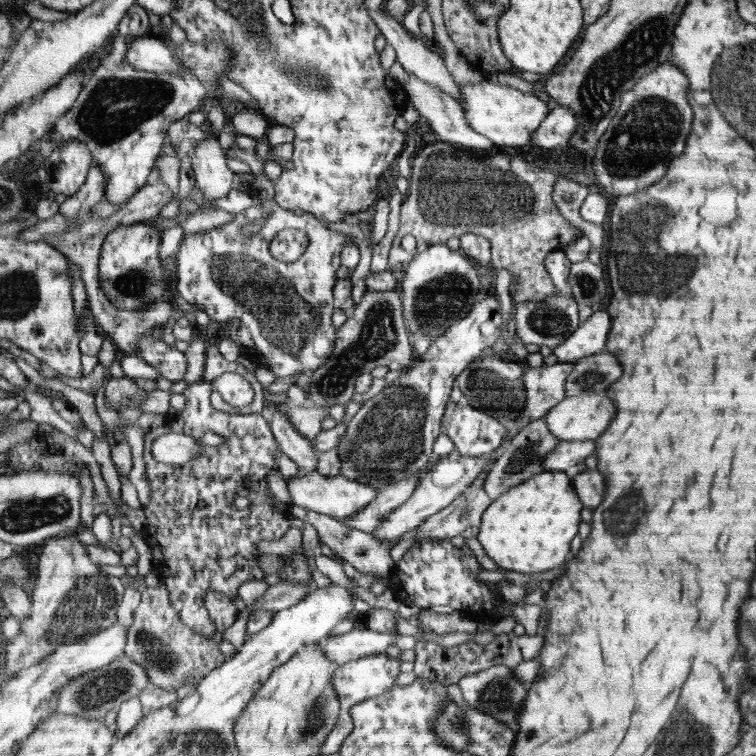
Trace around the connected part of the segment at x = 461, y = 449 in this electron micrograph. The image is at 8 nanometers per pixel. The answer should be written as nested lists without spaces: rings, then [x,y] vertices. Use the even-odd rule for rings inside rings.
[[[449,403],[442,430],[455,445],[457,453],[478,457],[496,452],[508,430],[496,418],[472,408]]]

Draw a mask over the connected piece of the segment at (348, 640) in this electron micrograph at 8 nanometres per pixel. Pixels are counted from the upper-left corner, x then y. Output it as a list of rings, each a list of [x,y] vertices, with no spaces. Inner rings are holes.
[[[360,623],[359,626],[353,628],[350,632],[343,635],[329,635],[320,643],[322,643],[322,647],[324,648],[324,654],[332,662],[338,662],[340,665],[343,665],[345,662],[368,655],[385,654],[388,646],[396,644],[396,637],[398,636],[401,636],[398,632],[394,632],[394,634],[382,634],[382,632],[370,630],[363,623]]]

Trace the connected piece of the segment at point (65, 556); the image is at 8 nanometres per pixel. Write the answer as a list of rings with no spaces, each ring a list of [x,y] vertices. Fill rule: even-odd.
[[[78,533],[52,536],[44,543],[35,572],[32,607],[22,622],[20,633],[2,651],[6,652],[6,678],[16,678],[24,668],[39,665],[60,645],[73,645],[116,624],[118,605],[124,597],[120,577],[106,576],[90,562]]]

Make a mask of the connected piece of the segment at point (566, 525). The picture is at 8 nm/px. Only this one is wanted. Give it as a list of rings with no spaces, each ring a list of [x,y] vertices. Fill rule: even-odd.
[[[542,471],[529,480],[510,487],[481,516],[477,534],[484,552],[498,567],[524,574],[538,574],[559,568],[570,552],[570,542],[578,534],[581,500],[572,484],[573,471]]]

